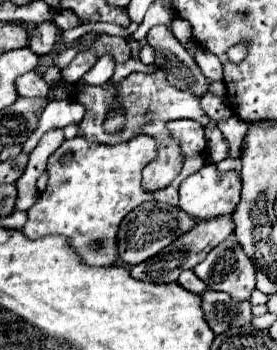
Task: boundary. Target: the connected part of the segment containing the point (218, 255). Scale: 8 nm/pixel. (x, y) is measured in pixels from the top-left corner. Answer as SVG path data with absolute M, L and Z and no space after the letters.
M234 234L218 244L196 268L194 274L210 288L230 294L234 300L250 300L256 288L256 270L252 260L242 252Z

